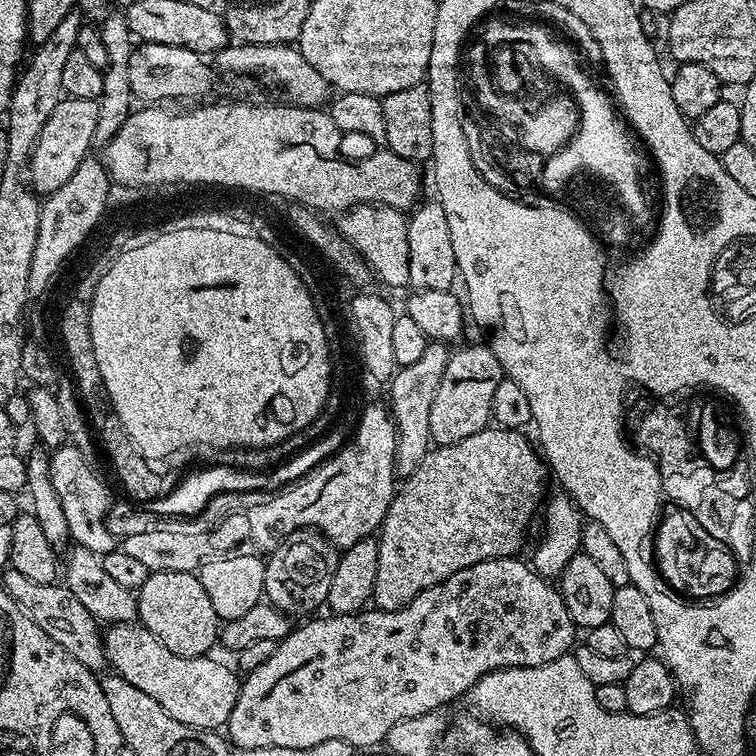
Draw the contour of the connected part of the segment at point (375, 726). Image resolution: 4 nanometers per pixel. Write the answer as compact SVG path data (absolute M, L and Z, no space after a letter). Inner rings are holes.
M501 558L499 560L483 560L474 566L466 566L466 570L458 570L458 574L450 574L441 584L422 590L405 608L393 612L379 610L361 610L350 616L325 615L325 620L309 619L301 628L293 627L285 640L277 643L274 654L258 666L258 670L247 673L240 685L240 694L234 710L226 725L226 736L237 749L243 748L309 748L318 746L318 742L327 740L344 740L353 749L368 748L371 744L387 741L390 726L403 720L415 720L427 717L427 712L456 700L460 695L471 693L472 687L484 675L489 675L503 668L524 668L542 666L554 662L555 659L569 655L573 647L572 635L578 632L570 614L566 610L566 602L555 587L552 588L545 577L539 576L535 568L524 564L520 558Z

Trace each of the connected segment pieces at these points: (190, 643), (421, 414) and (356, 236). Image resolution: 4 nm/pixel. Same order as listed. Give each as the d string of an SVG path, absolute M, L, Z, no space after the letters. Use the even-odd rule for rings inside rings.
M149 572L146 582L138 590L136 610L139 623L166 650L182 658L208 656L212 643L218 640L218 621L214 605L196 572Z
M429 343L426 354L418 358L411 366L400 368L392 377L390 384L392 388L392 404L390 403L390 416L394 421L396 433L396 461L394 464L410 464L413 472L422 462L422 458L430 451L428 438L428 419L430 418L430 406L432 405L432 394L441 381L442 374L446 370L450 352L443 343Z
M379 205L357 206L343 217L339 231L359 252L371 271L392 288L405 287L410 278L409 217L399 208L381 208Z

